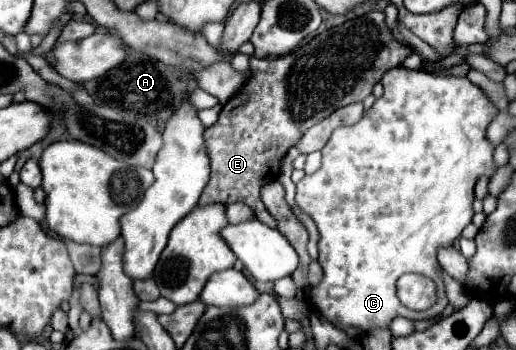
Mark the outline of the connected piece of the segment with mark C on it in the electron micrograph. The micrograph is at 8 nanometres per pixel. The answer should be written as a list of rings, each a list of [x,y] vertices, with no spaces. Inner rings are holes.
[[[395,67],[391,71],[387,71],[381,79],[383,85],[383,95],[375,101],[375,105],[371,107],[371,111],[355,125],[351,127],[339,127],[331,139],[327,141],[327,145],[321,149],[323,155],[323,165],[319,171],[315,171],[313,175],[305,175],[299,183],[297,183],[297,195],[295,201],[297,205],[311,215],[311,219],[315,221],[317,229],[319,229],[319,265],[323,267],[323,283],[319,283],[319,287],[311,287],[309,293],[309,303],[313,307],[317,307],[319,313],[323,313],[335,327],[345,329],[345,327],[357,327],[361,331],[369,331],[373,327],[389,327],[391,319],[395,315],[403,315],[409,319],[433,319],[435,315],[439,315],[445,307],[447,307],[447,297],[445,297],[445,287],[443,281],[439,277],[439,263],[435,259],[435,251],[443,245],[453,245],[453,241],[461,235],[461,231],[471,223],[473,217],[473,185],[477,181],[479,175],[491,175],[497,165],[493,163],[493,147],[489,145],[489,141],[485,139],[485,129],[491,123],[491,119],[497,115],[497,107],[487,99],[487,95],[473,85],[467,77],[455,77],[455,75],[439,75],[439,73],[427,73],[427,71],[411,71],[405,67]],[[405,273],[419,273],[425,275],[429,279],[433,279],[435,287],[437,287],[437,303],[425,311],[413,311],[407,309],[405,305],[401,305],[401,301],[395,295],[395,283],[401,275]]]

